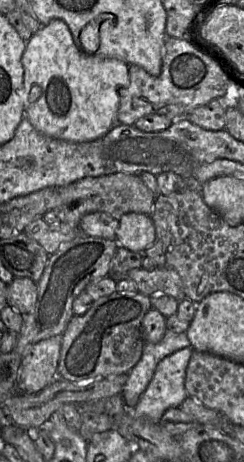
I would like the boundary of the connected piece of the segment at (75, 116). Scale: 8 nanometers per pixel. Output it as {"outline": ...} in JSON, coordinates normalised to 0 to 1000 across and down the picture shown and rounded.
{"outline":[[[217,41],[131,76],[107,91],[90,141],[98,253],[164,288],[283,307],[361,307],[496,268],[475,258],[488,195],[529,180],[529,141],[328,108],[254,43]]]}

